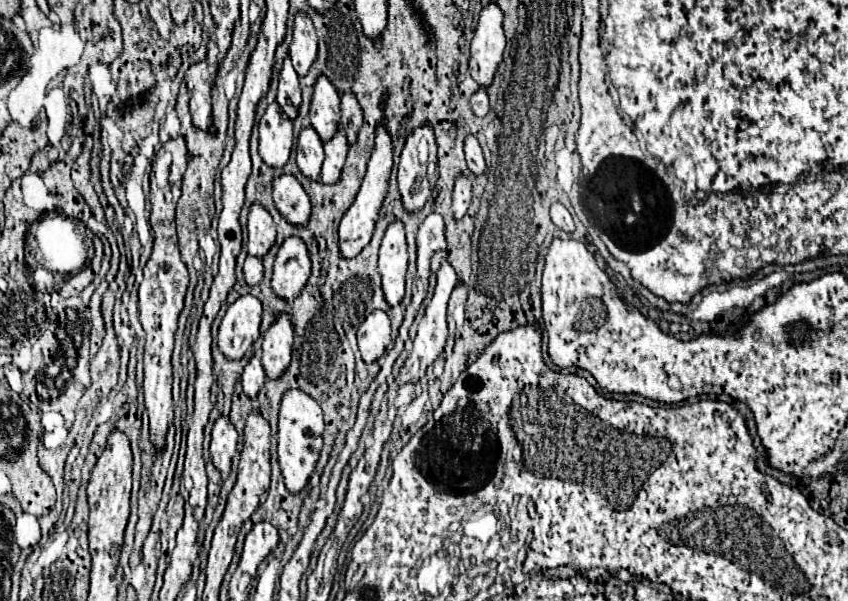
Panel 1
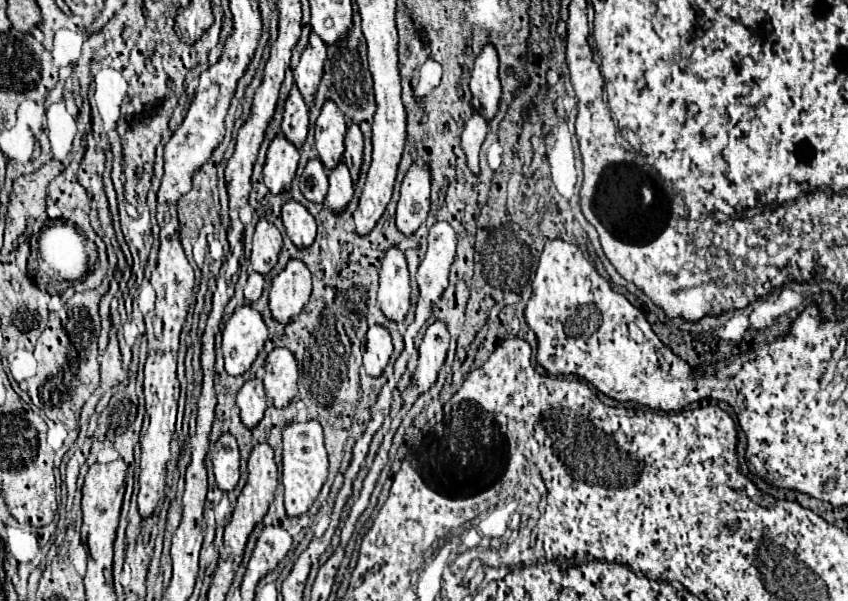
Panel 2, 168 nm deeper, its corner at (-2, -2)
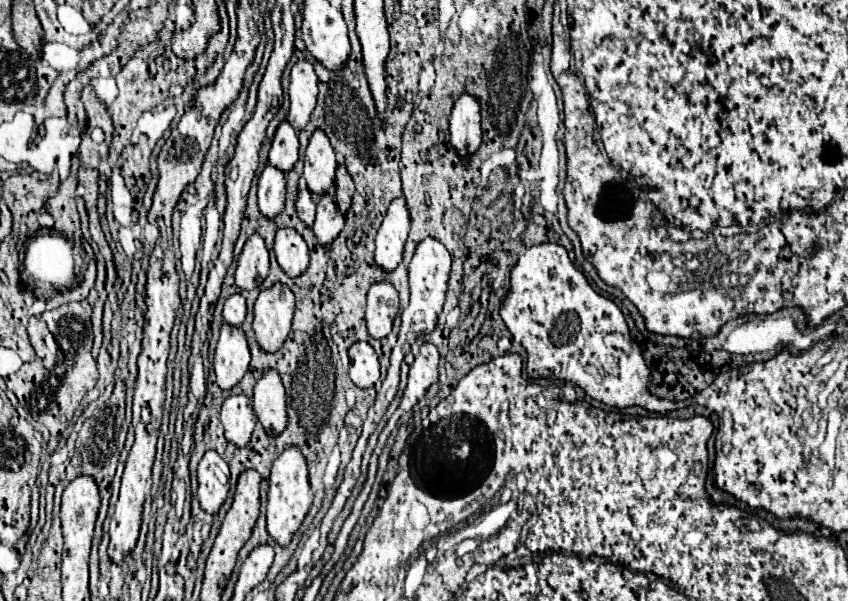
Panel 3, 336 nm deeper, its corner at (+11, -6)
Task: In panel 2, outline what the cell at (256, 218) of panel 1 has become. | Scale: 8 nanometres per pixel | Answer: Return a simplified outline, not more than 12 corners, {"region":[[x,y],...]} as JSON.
{"region":[[260,220],[252,242],[252,268],[262,276],[278,262],[280,230]]}

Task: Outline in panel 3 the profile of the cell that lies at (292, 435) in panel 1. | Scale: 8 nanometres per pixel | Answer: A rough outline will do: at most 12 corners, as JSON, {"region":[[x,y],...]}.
{"region":[[287,446],[269,476],[267,532],[287,546],[313,502],[305,456]]}

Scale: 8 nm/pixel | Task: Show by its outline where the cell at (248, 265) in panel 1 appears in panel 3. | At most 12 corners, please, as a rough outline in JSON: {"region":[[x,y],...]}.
{"region":[[231,294],[223,318],[231,326],[245,320],[245,296]]}

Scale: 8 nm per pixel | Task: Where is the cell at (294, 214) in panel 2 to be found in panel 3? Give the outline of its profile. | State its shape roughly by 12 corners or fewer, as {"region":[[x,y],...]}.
{"region":[[279,228],[275,254],[285,274],[309,266],[309,250],[295,228]]}

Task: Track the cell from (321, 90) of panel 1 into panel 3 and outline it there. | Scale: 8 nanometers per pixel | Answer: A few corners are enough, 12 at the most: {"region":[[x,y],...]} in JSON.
{"region":[[321,128],[305,152],[305,180],[313,194],[335,182],[335,150]]}

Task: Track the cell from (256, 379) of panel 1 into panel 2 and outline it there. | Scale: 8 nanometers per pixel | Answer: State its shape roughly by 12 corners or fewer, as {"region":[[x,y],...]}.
{"region":[[248,380],[238,396],[240,420],[258,426],[268,408],[262,380]]}

